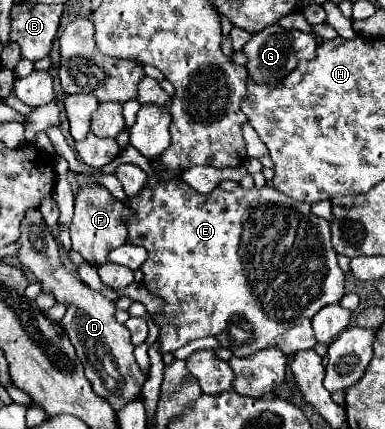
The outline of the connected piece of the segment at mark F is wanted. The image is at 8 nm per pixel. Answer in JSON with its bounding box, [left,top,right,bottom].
[71,186,131,266]

